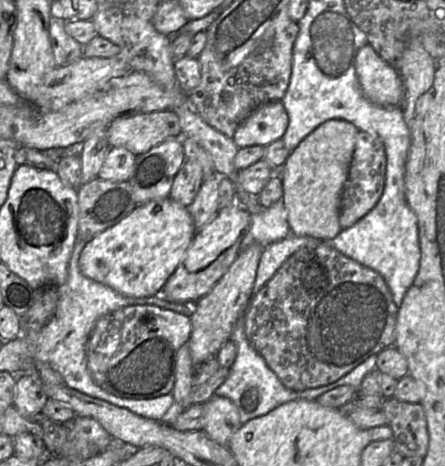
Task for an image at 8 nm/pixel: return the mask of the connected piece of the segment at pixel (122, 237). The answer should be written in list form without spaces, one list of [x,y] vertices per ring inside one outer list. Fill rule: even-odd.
[[[169,197],[138,204],[126,217],[86,243],[79,268],[84,276],[122,295],[154,296],[182,261],[196,232],[188,209]]]

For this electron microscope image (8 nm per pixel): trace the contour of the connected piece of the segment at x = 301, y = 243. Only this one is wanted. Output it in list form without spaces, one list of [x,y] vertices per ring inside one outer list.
[[[290,234],[284,239],[271,243],[263,248],[251,293],[251,299],[252,296],[255,296],[275,275],[291,255],[303,249],[316,248],[322,242],[324,241],[314,237]]]

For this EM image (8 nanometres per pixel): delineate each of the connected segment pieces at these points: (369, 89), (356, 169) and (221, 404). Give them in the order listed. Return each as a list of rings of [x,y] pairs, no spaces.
[[[367,43],[355,56],[355,70],[364,96],[380,106],[400,106],[404,96],[403,81],[395,67],[384,61]]]
[[[359,131],[339,203],[339,223],[342,229],[349,228],[369,213],[379,201],[385,186],[386,152],[376,133]]]
[[[213,396],[204,406],[204,433],[213,441],[227,447],[231,437],[243,425],[236,406],[229,399],[219,396]]]

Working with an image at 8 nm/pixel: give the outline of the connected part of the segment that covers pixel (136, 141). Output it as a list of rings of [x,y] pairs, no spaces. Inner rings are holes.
[[[174,110],[119,117],[107,127],[110,146],[127,148],[136,156],[167,139],[180,139],[182,135],[180,120]]]

